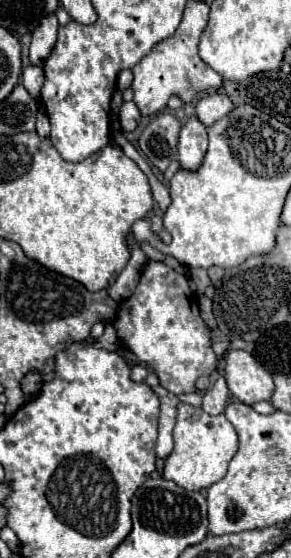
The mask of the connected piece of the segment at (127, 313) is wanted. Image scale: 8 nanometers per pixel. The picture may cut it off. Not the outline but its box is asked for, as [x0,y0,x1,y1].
[115,262,217,394]

